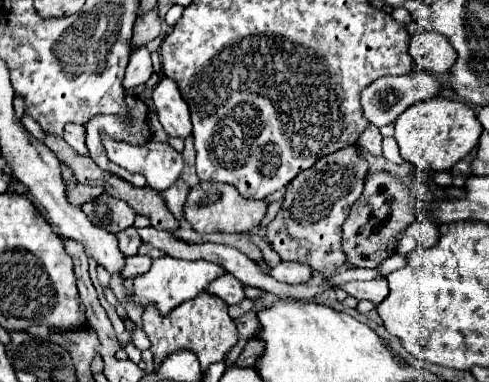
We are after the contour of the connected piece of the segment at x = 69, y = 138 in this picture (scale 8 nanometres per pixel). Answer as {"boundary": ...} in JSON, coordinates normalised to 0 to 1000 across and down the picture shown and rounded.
{"boundary":[[[139,322],[131,332],[131,369],[139,380],[147,380],[155,401],[164,401],[164,406],[176,406],[180,401],[180,390],[176,390],[176,348],[172,348],[172,332],[168,327]]]}

